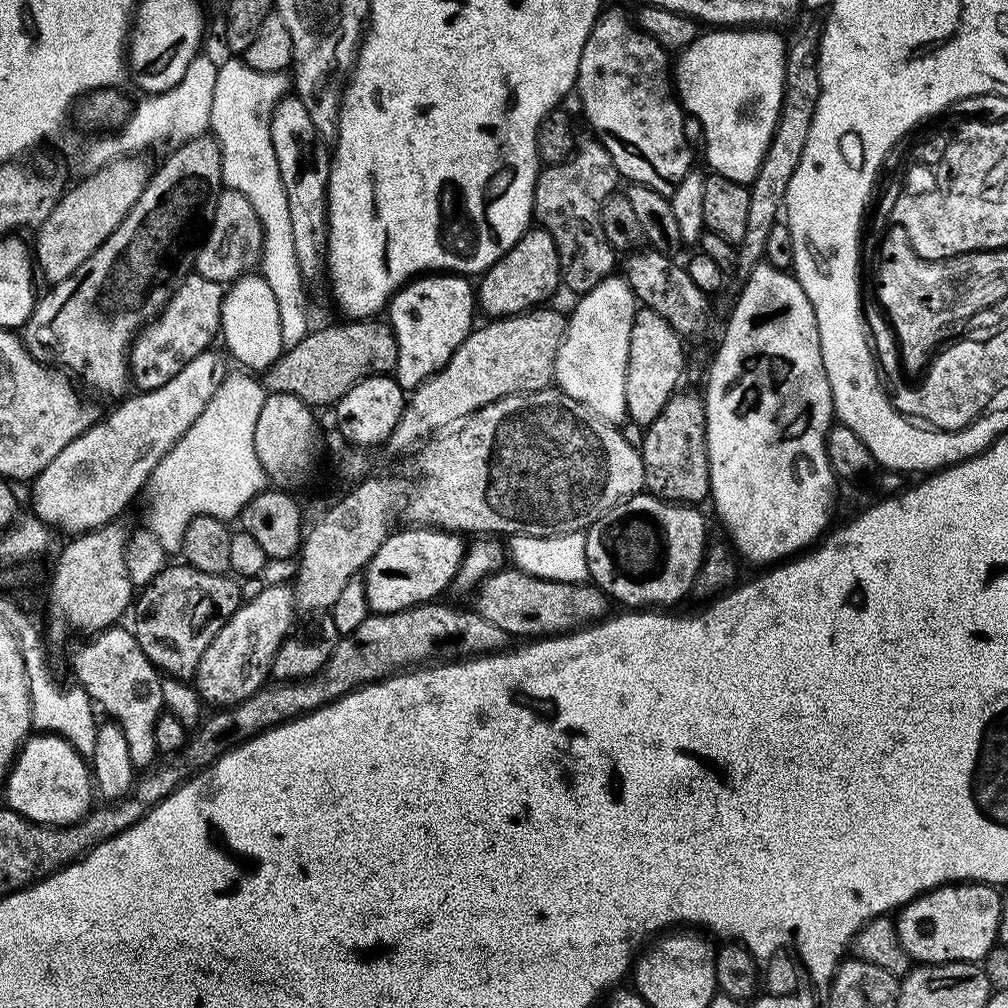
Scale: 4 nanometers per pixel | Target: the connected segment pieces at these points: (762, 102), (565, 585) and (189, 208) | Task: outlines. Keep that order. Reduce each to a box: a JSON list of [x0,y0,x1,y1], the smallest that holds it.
[[674,26,786,186],[475,566,609,638],[22,134,223,385]]

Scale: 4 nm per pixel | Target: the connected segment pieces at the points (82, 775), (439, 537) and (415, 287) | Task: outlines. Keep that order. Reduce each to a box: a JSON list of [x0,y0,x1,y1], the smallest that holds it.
[[3,734,94,826],[363,526,464,613],[386,274,478,390]]

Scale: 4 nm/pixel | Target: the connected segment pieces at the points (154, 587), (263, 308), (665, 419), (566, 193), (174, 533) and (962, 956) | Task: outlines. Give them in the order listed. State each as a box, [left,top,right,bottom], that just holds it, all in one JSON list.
[[134,562,242,682],[219,274,284,374],[638,391,710,506],[533,136,621,294],[142,373,268,554],[895,884,1002,964]]

